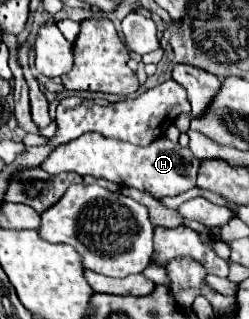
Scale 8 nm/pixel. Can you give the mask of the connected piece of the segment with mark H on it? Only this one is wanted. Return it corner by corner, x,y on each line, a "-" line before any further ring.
87,132
67,144
57,146
45,158
45,162
41,164
41,170
49,174
61,174
61,172
77,172
81,176
91,174
95,178
111,180
121,186
131,186
131,188
149,192
155,198
163,198
163,196
177,196
193,188
197,166
199,166
199,160
191,154
189,148
181,148
179,144
169,142
165,136
141,148
127,142
105,138
97,132

